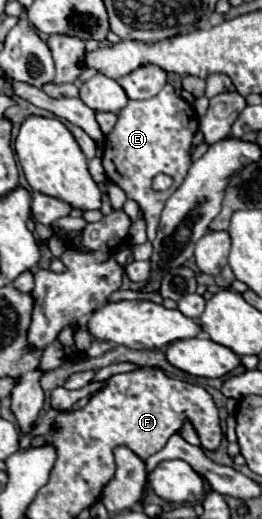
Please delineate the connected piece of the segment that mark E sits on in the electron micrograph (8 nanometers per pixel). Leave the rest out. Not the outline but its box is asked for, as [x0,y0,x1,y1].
[102,83,198,241]

